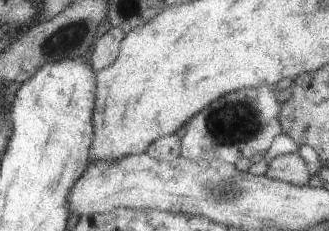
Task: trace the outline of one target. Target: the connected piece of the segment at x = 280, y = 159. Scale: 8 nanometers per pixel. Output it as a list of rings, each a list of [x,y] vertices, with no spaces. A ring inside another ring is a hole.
[[[297,152],[275,156],[264,174],[269,179],[281,180],[296,186],[305,186],[312,176]]]

